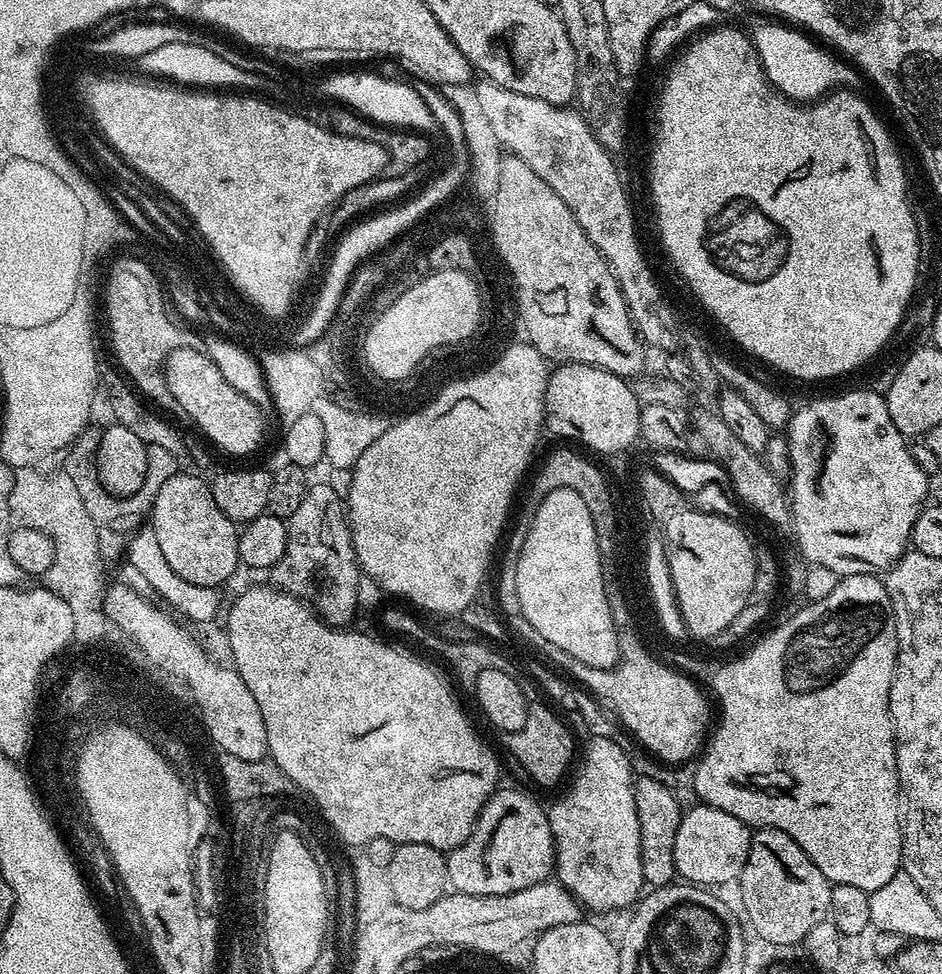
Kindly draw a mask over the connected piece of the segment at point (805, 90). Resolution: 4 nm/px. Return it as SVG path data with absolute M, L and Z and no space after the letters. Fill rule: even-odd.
M760 26L752 32L753 44L764 73L773 88L784 96L797 102L814 102L837 88L854 90L860 86L858 84L862 78L859 71L845 59L837 58L829 49L824 50L824 46L809 35L798 32L794 42L783 42L783 36L784 30L780 26Z

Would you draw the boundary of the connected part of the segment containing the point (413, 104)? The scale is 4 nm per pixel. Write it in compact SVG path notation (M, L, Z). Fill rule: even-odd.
M344 72L341 76L332 76L324 84L325 97L339 102L380 126L391 126L399 130L415 130L421 134L432 134L438 125L435 114L418 98L411 83L403 80L387 80L384 76L372 72Z

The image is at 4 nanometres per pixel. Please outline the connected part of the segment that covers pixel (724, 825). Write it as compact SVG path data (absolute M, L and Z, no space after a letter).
M702 802L687 809L680 817L674 844L677 875L689 883L708 888L737 881L749 857L751 833L749 825L717 807Z

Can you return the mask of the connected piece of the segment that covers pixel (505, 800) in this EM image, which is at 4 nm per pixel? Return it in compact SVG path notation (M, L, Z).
M504 788L492 793L478 814L474 830L462 846L447 853L448 882L455 891L462 894L493 896L494 894L514 894L514 890L526 890L538 882L549 879L556 867L556 843L550 830L545 805L540 805L532 796L519 792L516 788Z

